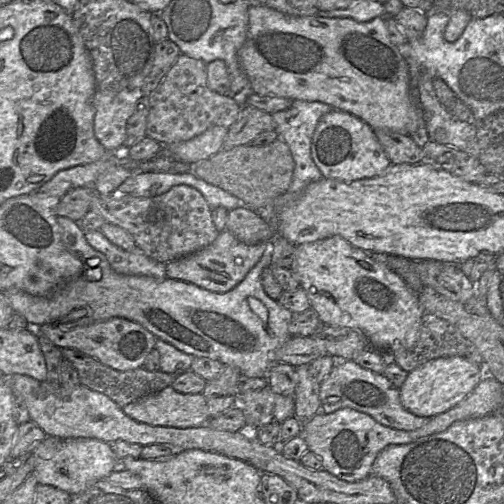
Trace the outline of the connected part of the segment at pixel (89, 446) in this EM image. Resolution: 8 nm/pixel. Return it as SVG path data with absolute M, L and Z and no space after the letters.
M73 438L61 441L61 448L55 455L36 464L32 473L38 484L50 485L63 490L70 495L76 495L92 486L99 480L105 479L116 464L116 458L111 444L95 438Z

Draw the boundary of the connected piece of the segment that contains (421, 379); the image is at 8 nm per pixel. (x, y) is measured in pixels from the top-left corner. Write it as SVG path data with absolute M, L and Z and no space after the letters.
M465 357L430 360L408 373L405 382L399 388L400 401L412 414L431 418L448 411L464 400L484 376L484 365L472 363Z

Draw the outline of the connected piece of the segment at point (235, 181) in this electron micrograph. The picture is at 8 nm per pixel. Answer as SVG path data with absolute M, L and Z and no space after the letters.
M277 139L266 146L247 144L229 150L221 149L207 159L189 164L188 169L188 173L232 194L246 204L245 208L251 208L253 210L272 204L277 197L287 192L291 184L293 171L294 160L291 151L288 145L281 139Z

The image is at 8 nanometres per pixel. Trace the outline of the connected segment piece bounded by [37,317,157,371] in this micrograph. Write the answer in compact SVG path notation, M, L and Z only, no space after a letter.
M112 317L101 322L76 326L71 329L62 329L57 324L44 324L38 327L37 331L39 335L46 337L61 349L76 349L118 371L142 367L157 339L139 323L123 317Z

